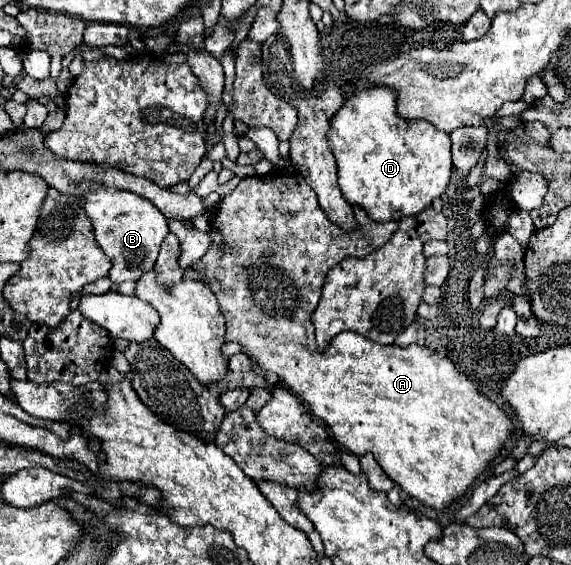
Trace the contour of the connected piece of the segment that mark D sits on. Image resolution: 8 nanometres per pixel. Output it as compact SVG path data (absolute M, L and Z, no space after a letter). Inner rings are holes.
M371 86L355 92L331 118L327 132L345 200L365 208L375 222L399 220L425 210L449 186L453 168L449 134L429 122L401 118L395 104L393 88Z

